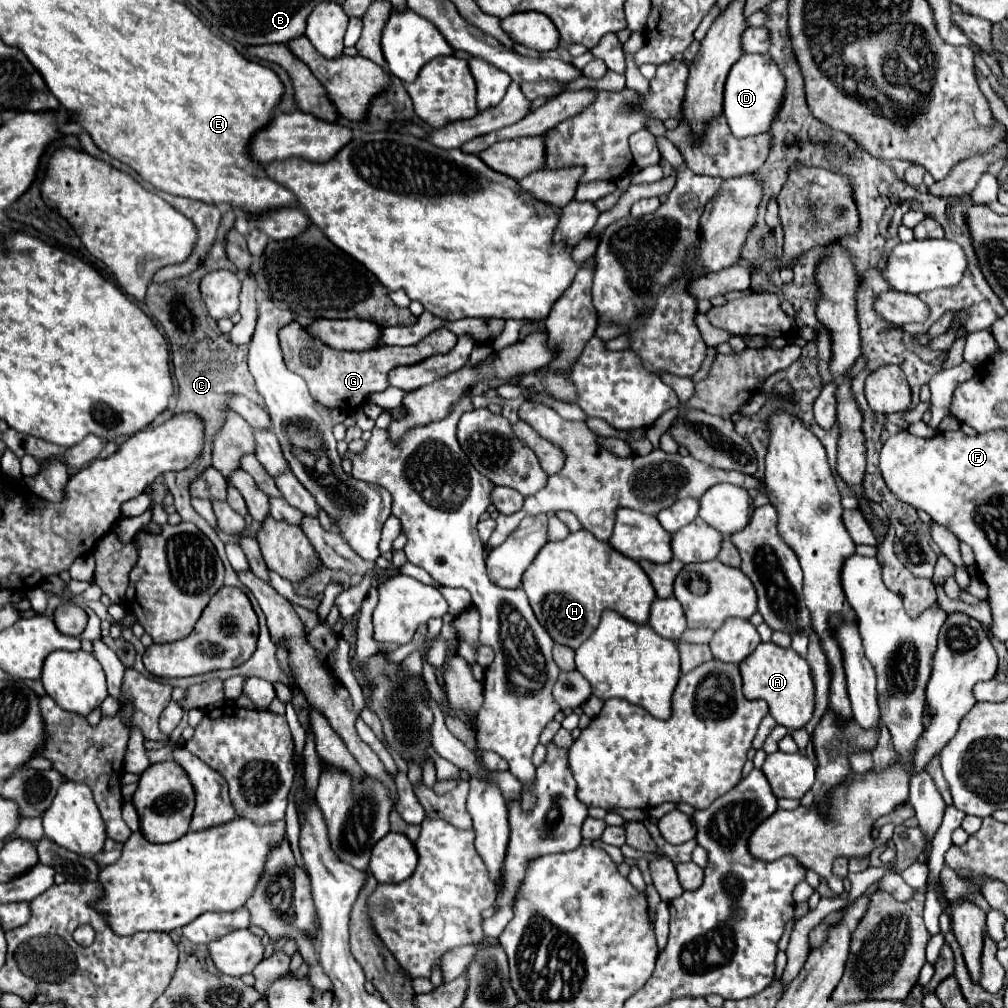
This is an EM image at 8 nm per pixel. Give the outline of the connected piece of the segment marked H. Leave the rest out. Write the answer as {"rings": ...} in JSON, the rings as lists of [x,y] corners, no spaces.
{"rings":[[[584,529],[570,533],[562,541],[546,543],[534,563],[524,571],[522,589],[548,635],[556,643],[572,649],[578,649],[592,635],[604,609],[618,611],[634,623],[646,623],[650,603],[656,599],[648,575],[644,575],[636,561],[618,553],[610,543],[598,541]]]}

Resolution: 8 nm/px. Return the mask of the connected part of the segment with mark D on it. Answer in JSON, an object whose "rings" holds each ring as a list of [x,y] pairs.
{"rings":[[[748,53],[748,55],[742,55],[730,69],[730,75],[724,87],[722,111],[736,137],[758,135],[758,133],[770,131],[774,119],[778,117],[778,111],[782,109],[784,97],[786,97],[786,79],[780,73],[780,69],[772,63],[772,59],[768,55]]]}

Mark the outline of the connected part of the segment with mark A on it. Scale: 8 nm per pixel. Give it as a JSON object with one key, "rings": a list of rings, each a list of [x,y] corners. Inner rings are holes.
{"rings":[[[760,643],[744,663],[740,663],[744,679],[744,695],[748,699],[764,699],[770,707],[770,715],[778,725],[788,729],[804,727],[814,711],[814,679],[804,657],[800,657],[792,647],[784,649],[770,643]]]}

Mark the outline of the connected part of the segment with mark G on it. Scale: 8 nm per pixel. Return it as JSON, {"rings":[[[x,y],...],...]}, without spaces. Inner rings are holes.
{"rings":[[[288,323],[278,331],[280,347],[284,353],[284,363],[292,373],[298,373],[310,387],[310,395],[328,409],[340,409],[350,411],[364,405],[364,401],[372,393],[382,393],[390,387],[388,375],[392,369],[402,365],[416,365],[432,355],[444,355],[450,353],[458,341],[456,335],[450,331],[434,331],[428,335],[428,339],[412,345],[412,347],[394,347],[394,345],[382,345],[372,351],[364,353],[348,353],[348,351],[336,351],[322,343],[320,339],[312,337],[308,329],[300,323]],[[318,357],[318,361],[316,361]]]}

